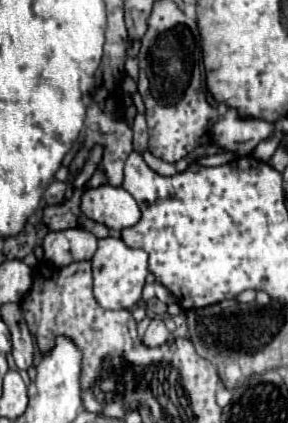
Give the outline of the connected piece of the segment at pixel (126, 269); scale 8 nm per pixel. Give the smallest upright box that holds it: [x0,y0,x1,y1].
[93,238,147,310]

